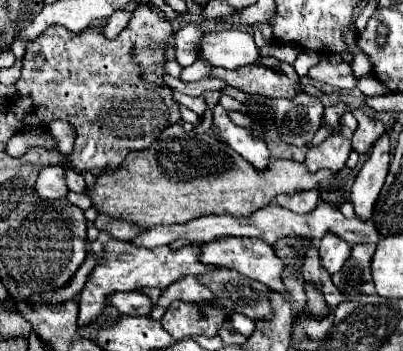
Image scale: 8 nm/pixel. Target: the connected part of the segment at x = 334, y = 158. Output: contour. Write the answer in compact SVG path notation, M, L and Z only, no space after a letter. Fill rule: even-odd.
M347 111L341 117L341 131L329 135L321 145L309 147L307 155L305 155L305 167L307 171L315 173L319 169L333 169L333 171L341 171L345 167L345 161L351 153L351 135L357 127L355 117Z

